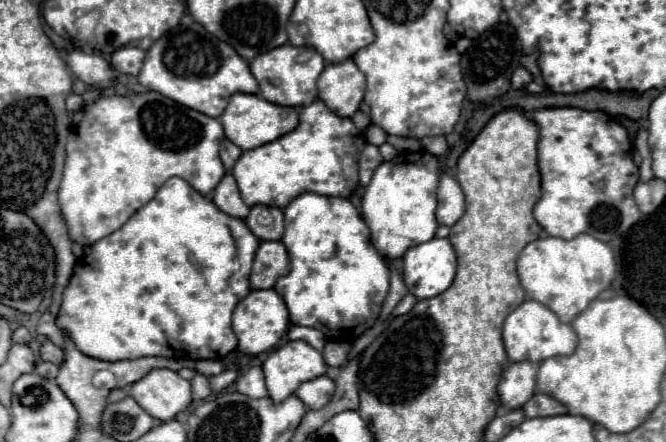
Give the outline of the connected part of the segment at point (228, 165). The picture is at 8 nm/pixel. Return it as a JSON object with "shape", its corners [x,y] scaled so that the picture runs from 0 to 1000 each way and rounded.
{"shape":[[[333,317],[333,330],[330,330],[330,357],[333,357],[336,380],[339,380],[342,389],[348,385],[348,376],[351,376],[351,367],[360,357],[360,348],[363,348],[363,339],[360,339],[354,326],[348,326],[345,317]]]}

